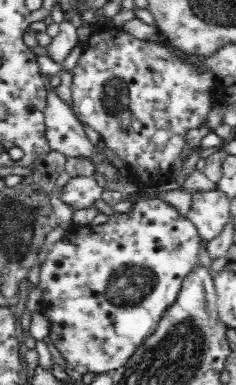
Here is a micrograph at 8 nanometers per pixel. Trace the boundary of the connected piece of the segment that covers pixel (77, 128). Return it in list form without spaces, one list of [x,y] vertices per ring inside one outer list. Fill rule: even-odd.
[[[54,91],[47,93],[44,100],[45,136],[51,150],[60,151],[65,157],[92,156],[94,147],[72,106]]]

